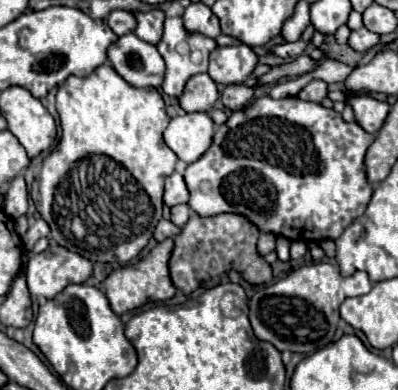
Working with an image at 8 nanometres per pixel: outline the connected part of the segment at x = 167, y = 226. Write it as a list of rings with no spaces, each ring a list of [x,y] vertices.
[[[160,220],[158,222],[158,226],[156,226],[156,230],[154,230],[154,238],[158,240],[158,242],[162,242],[162,240],[166,240],[166,238],[174,238],[176,234],[180,232],[180,228],[176,228],[170,220]]]

